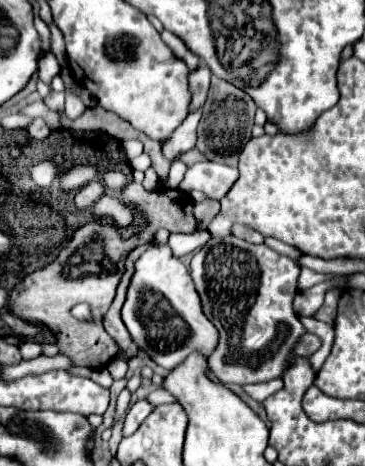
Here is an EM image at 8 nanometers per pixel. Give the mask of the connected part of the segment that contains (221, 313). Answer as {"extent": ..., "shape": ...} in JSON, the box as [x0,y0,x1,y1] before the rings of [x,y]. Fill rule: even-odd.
{"extent":[191,235,305,383],"shape":[[[233,235],[225,239],[209,239],[191,259],[191,277],[201,297],[203,313],[219,331],[219,343],[209,359],[213,375],[223,383],[261,383],[283,375],[287,359],[295,349],[305,327],[293,311],[293,299],[299,291],[299,267],[285,255],[279,255],[267,245],[251,245]]]}

